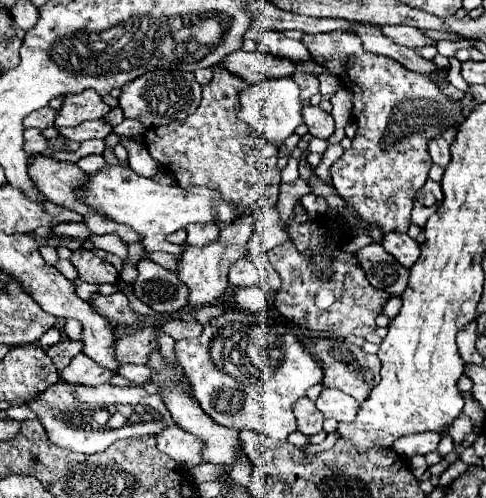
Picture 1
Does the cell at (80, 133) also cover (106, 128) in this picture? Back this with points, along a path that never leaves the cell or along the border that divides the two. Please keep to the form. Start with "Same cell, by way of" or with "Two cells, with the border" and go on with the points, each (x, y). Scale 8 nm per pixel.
Same cell, by way of (99, 126)

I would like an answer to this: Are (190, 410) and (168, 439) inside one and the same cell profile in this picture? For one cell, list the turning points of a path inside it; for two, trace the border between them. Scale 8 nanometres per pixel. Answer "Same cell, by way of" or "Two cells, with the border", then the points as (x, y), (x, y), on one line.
Two cells, with the border (174, 423), (183, 428), (183, 430), (193, 434), (193, 436), (196, 436), (199, 440), (202, 440), (202, 459), (204, 462)

